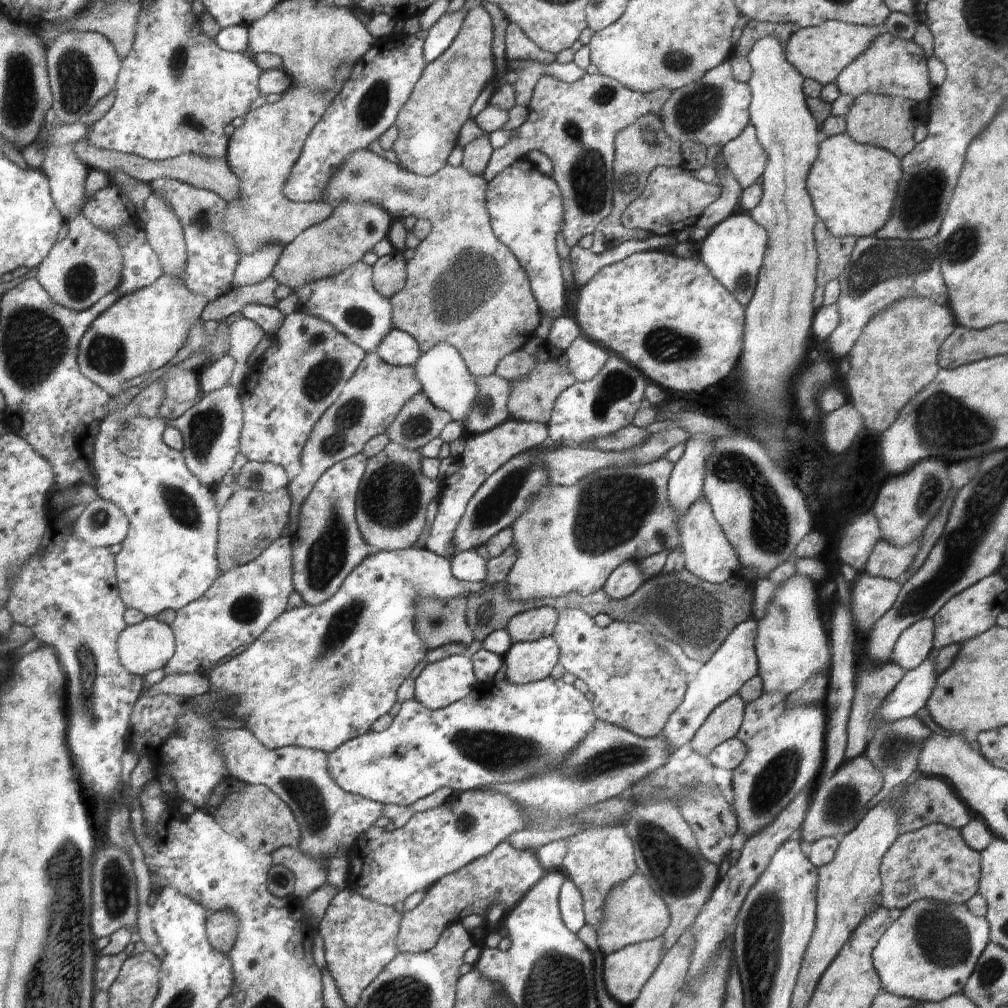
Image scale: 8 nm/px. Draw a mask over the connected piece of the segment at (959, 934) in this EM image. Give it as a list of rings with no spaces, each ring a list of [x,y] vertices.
[[[934,899],[915,900],[901,911],[896,922],[892,921],[892,928],[884,932],[884,940],[879,940],[880,948],[874,950],[874,965],[876,972],[880,972],[882,991],[928,1002],[942,1002],[949,996],[962,993],[980,954],[991,942],[991,925],[986,917],[976,916],[966,903],[952,904]]]

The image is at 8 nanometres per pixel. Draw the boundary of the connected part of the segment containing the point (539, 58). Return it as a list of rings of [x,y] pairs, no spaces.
[[[509,23],[505,31],[505,58],[510,63],[512,60],[533,60],[538,63],[556,61],[556,55],[542,50],[534,44],[518,24]]]

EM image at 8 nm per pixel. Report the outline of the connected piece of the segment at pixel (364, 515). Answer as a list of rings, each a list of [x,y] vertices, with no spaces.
[[[389,442],[386,448],[367,460],[356,499],[356,522],[364,542],[377,551],[412,547],[426,524],[426,508],[438,494],[440,478],[430,480],[420,470],[419,450]]]

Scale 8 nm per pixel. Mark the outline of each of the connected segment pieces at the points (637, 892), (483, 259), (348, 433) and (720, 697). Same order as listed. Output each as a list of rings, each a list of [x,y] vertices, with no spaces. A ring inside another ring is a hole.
[[[637,870],[634,876],[612,888],[608,900],[604,902],[604,920],[597,928],[599,950],[604,955],[612,954],[631,944],[663,936],[670,926],[670,920],[671,915],[663,897],[655,892],[647,877]]]
[[[367,149],[356,150],[334,170],[328,188],[320,198],[333,207],[340,206],[342,202],[374,202],[384,208],[392,220],[404,221],[411,216],[417,220],[426,219],[432,224],[417,254],[407,262],[404,288],[390,298],[392,326],[416,338],[423,352],[440,342],[452,344],[475,378],[492,375],[504,356],[522,349],[531,337],[536,336],[542,320],[542,310],[532,292],[527,271],[491,227],[487,188],[488,182],[483,176],[472,174],[462,165],[454,167],[448,164],[434,176],[417,175]]]
[[[375,352],[367,353],[360,367],[352,375],[342,394],[330,408],[320,416],[305,442],[302,470],[290,478],[287,484],[292,502],[291,512],[297,517],[299,508],[316,481],[328,468],[337,462],[362,453],[366,444],[376,434],[384,434],[399,415],[400,410],[422,391],[422,384],[416,378],[412,366],[396,366],[384,362]]]
[[[756,619],[738,624],[712,658],[690,677],[682,704],[670,714],[662,732],[664,738],[670,742],[673,751],[690,742],[690,738],[714,708],[738,693],[748,679],[758,675],[759,664],[754,646],[757,624]]]

